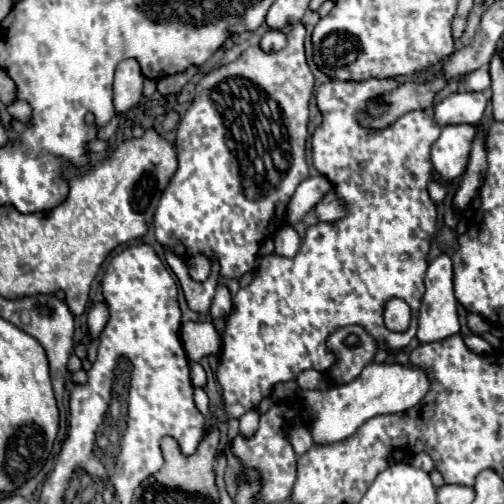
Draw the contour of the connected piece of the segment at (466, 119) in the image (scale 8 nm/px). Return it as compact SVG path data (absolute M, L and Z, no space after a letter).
M456 92L444 98L432 110L432 120L438 126L448 124L480 124L484 116L484 108L488 104L486 92Z

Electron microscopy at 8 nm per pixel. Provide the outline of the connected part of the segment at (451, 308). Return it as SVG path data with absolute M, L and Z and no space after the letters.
M440 254L426 270L426 294L422 298L422 308L420 308L420 318L418 318L418 332L416 338L422 344L430 342L440 342L448 336L454 336L460 332L460 322L458 322L458 312L456 312L456 296L454 296L454 286L452 286L452 260L446 254Z

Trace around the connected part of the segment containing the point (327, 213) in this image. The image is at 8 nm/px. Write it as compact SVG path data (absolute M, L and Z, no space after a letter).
M330 190L314 208L316 218L322 222L336 222L338 218L344 216L344 206L340 204L340 200L336 198L336 194Z

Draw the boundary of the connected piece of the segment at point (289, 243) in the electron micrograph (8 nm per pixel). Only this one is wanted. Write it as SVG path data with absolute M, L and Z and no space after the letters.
M284 226L276 236L274 236L274 244L276 244L276 254L292 258L298 248L300 248L300 236L296 234L296 230L292 226Z

